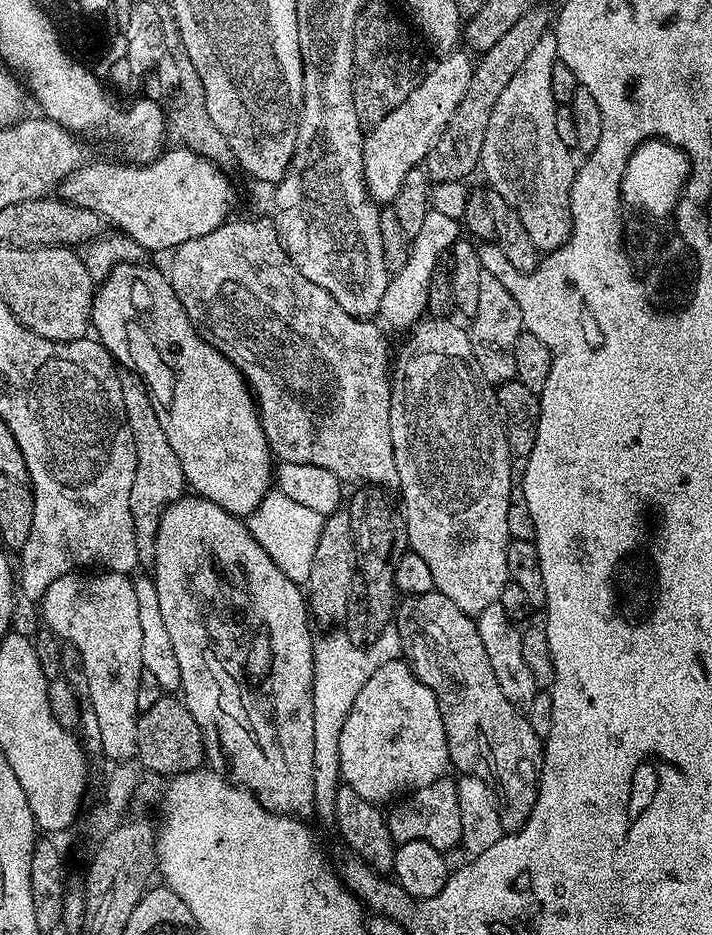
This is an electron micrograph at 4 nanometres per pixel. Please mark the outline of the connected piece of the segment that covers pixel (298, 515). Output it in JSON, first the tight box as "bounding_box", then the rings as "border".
{"bounding_box":[246,490,324,585],"border":[[[270,490],[262,498],[262,502],[258,502],[255,510],[246,517],[246,525],[258,546],[271,558],[272,563],[278,566],[278,570],[286,574],[286,578],[290,578],[295,584],[307,585],[310,578],[310,562],[314,562],[314,549],[318,547],[318,534],[322,534],[324,525],[324,517],[318,514],[318,510],[310,510],[294,502],[294,498],[286,498],[286,494],[282,494],[279,490]]]}

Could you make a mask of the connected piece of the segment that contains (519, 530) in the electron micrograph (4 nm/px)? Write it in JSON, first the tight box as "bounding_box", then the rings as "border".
{"bounding_box":[496,379,540,541],"border":[[[518,379],[507,380],[496,388],[496,406],[500,409],[500,417],[504,419],[506,442],[510,446],[510,506],[506,510],[506,530],[514,540],[535,541],[534,517],[530,514],[530,506],[526,506],[524,493],[524,475],[528,469],[530,450],[534,450],[534,438],[538,434],[538,418],[540,417],[540,397],[530,391]]]}

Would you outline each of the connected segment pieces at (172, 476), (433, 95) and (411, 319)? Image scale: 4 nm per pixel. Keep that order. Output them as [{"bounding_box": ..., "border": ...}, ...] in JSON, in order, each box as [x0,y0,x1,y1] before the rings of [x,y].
[{"bounding_box":[120,374,186,565],"border":[[[124,374],[120,377],[122,386],[122,406],[126,406],[126,422],[130,426],[130,434],[134,438],[136,451],[136,469],[134,470],[134,486],[130,486],[130,514],[134,518],[134,534],[140,555],[140,564],[151,565],[156,555],[156,537],[160,515],[186,492],[186,481],[182,474],[182,466],[178,462],[178,454],[170,450],[170,442],[166,442],[166,434],[162,430],[162,422],[158,422],[156,405],[152,403],[152,395],[135,374]]]},{"bounding_box":[362,51,474,205],"border":[[[449,51],[445,60],[438,61],[429,72],[427,69],[410,98],[406,98],[402,106],[390,110],[382,122],[367,129],[362,150],[362,170],[366,190],[377,205],[391,205],[398,190],[402,190],[406,174],[425,163],[429,150],[440,137],[440,131],[450,122],[454,110],[458,110],[458,102],[462,102],[462,94],[466,94],[466,86],[470,86],[474,67],[473,57],[467,51],[460,51]]]},{"bounding_box":[382,210,462,326],"border":[[[431,210],[426,214],[426,219],[422,221],[422,227],[418,229],[418,234],[410,237],[410,247],[406,266],[402,270],[391,273],[386,294],[382,305],[383,315],[388,315],[388,320],[392,324],[408,324],[412,326],[421,319],[422,312],[416,309],[416,300],[420,302],[428,299],[428,275],[434,271],[436,265],[441,263],[440,256],[451,249],[454,241],[461,239],[462,224],[460,220],[446,218],[446,214],[438,214]]]}]

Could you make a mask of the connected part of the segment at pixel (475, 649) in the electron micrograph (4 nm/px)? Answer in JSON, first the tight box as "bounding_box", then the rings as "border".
{"bounding_box":[394,590,544,833],"border":[[[433,590],[403,597],[396,610],[394,626],[412,673],[430,686],[438,702],[451,767],[457,768],[457,773],[478,776],[482,772],[480,756],[486,763],[496,764],[494,791],[500,801],[502,826],[505,833],[519,832],[534,810],[544,744],[542,738],[534,734],[527,715],[502,694],[502,686],[498,686],[498,678],[494,678],[490,667],[486,646],[482,646],[482,638],[478,638],[475,619],[458,610],[446,594]]]}

